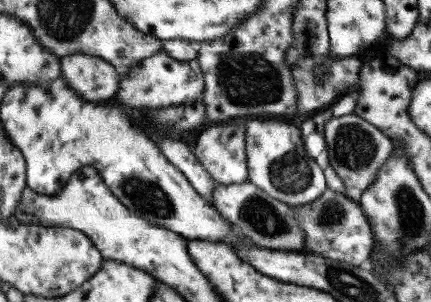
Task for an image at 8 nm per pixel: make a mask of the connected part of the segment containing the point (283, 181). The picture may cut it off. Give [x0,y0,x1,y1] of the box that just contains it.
[243,119,325,208]

